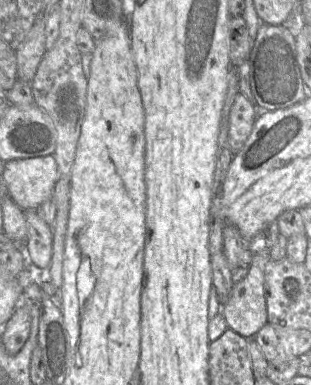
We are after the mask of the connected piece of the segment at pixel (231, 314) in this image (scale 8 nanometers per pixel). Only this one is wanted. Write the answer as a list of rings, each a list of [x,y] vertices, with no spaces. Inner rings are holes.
[[[257,237],[246,243],[254,249],[254,257],[246,277],[233,284],[232,290],[221,305],[221,313],[225,317],[229,329],[249,339],[268,323],[266,308],[266,292],[264,270],[261,255],[256,252],[266,252],[258,248]]]

